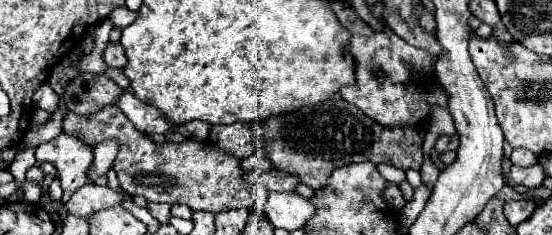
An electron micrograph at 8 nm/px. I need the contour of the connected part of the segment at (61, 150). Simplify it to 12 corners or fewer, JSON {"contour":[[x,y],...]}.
{"contour":[[61,133],[35,151],[37,161],[53,163],[67,197],[89,183],[93,149]]}

